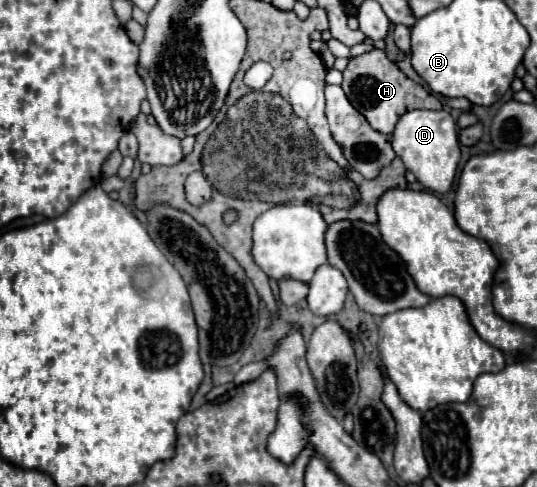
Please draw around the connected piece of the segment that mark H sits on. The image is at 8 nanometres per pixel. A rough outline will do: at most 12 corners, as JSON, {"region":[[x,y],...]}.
{"region":[[372,49],[350,59],[342,89],[380,133],[440,99]]}

